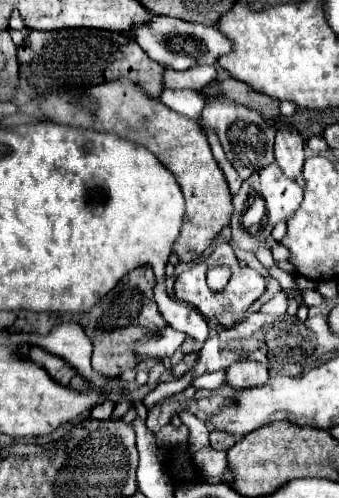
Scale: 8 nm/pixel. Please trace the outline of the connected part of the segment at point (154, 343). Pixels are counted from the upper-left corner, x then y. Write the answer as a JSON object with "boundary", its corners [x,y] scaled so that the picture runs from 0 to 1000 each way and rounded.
{"boundary":[[[490,655],[466,675],[448,675],[442,683],[419,683],[419,691],[401,691],[395,703],[419,707],[419,719],[501,719],[543,687],[549,671],[513,663],[507,655]]]}

